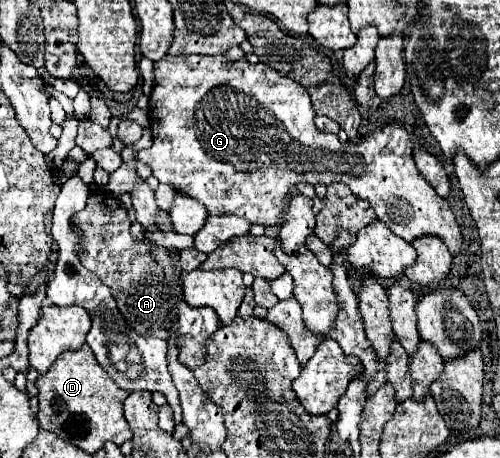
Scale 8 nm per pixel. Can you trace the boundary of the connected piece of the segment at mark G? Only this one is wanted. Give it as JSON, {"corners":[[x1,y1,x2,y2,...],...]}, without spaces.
{"corners":[[165,55,163,59,155,61,155,87,153,87,153,93,149,97,149,121,151,121,151,133,153,133,153,145,149,149,141,149,139,151,139,161,149,165,153,169,153,177,159,179,159,183,167,183,171,185,175,191,183,193,183,195,189,195,193,199,197,199,199,203,203,203,209,211,209,215,235,215,235,217,243,217,251,223,259,223,259,225,279,225,281,223,281,217,279,211,285,207,287,203,287,197,289,193,295,189,297,183,311,183,311,185,317,185,317,183,323,183,323,185,331,185,331,183,345,183,355,195,359,195,361,199,369,201,371,207,375,209,379,221,383,221,395,235,403,237,405,241,413,241,417,237,423,237,423,235,433,235,433,237,439,237,443,239,443,243,449,247,449,251,453,255,457,255,461,249,463,249,463,237,461,237,461,227,453,215,453,211,449,209,449,203,439,197,435,193,435,189,421,177,421,173,417,171,415,163,413,163,413,143,407,135,407,131,401,127,401,123,391,123,391,125,385,125,383,129,375,131,373,135,369,135,367,139,359,141,359,143,341,143,337,139,337,135,333,133,323,133,315,127,313,123,315,119,315,111,313,111,313,105,311,105,311,99,307,95,307,91,303,89,301,83,297,83,295,79,289,79,285,75,281,75,279,71,271,69,269,65,265,63,249,63,249,61,235,61,235,63,229,63,225,61,225,57,217,55,217,57,209,57,209,55,179,55,179,57,173,57,173,55]]}

